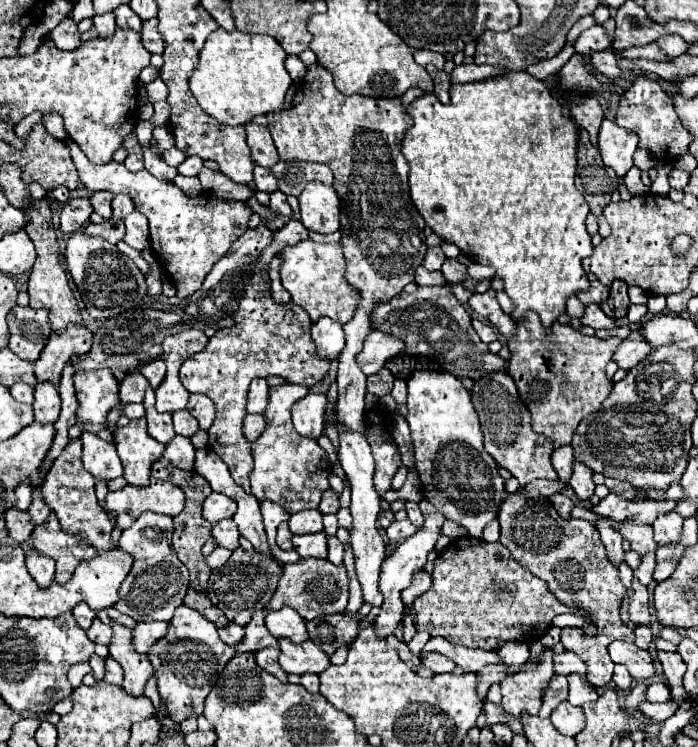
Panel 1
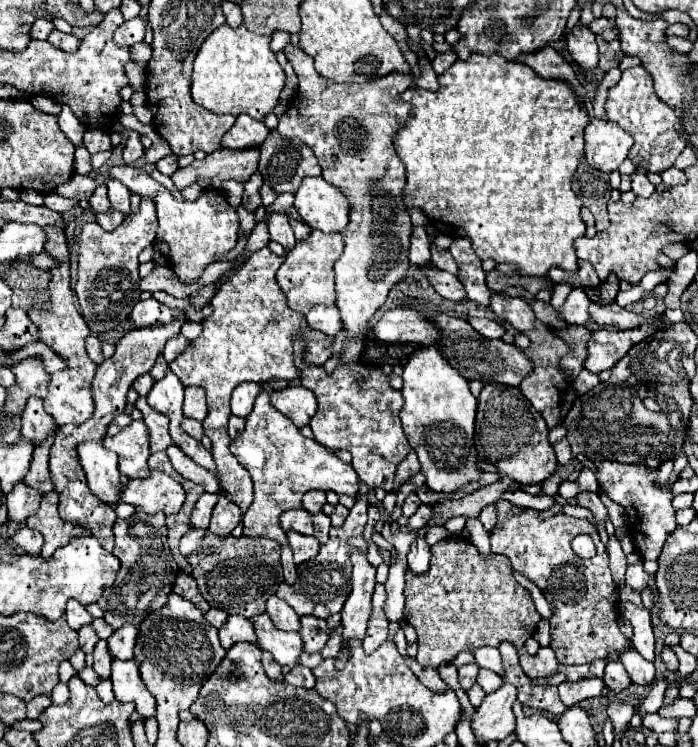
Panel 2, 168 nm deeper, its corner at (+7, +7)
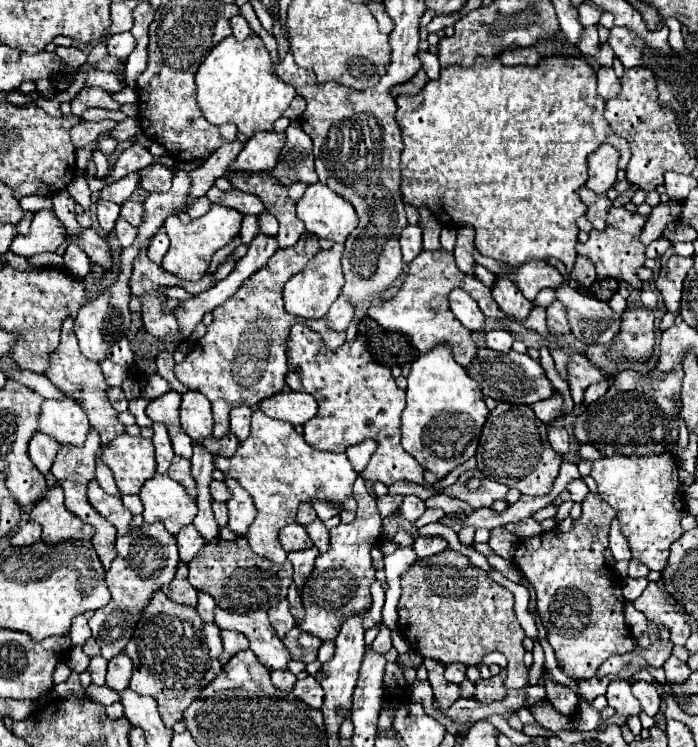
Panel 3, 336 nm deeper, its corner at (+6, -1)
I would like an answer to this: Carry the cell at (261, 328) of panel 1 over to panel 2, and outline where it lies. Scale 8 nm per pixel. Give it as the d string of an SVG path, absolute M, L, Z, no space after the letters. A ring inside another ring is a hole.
M262 248L254 252L254 258L248 258L234 274L230 274L222 284L220 290L216 292L216 300L212 300L212 316L204 320L204 330L202 334L190 344L186 352L182 352L172 364L172 372L184 382L184 384L194 384L202 386L206 390L208 398L208 418L202 422L204 434L212 440L212 454L220 472L220 480L224 484L224 492L232 494L232 502L240 506L242 512L252 504L252 478L244 466L238 464L236 456L230 452L230 436L228 436L228 418L230 418L230 394L240 382L264 382L270 378L284 378L284 380L294 380L300 376L300 370L296 370L294 362L294 334L304 336L304 364L308 366L322 366L330 356L332 356L332 340L330 336L324 336L322 332L312 332L304 320L304 316L296 310L292 310L286 302L286 296L282 294L280 286L274 280L276 270L284 262L284 256L276 256L268 248Z

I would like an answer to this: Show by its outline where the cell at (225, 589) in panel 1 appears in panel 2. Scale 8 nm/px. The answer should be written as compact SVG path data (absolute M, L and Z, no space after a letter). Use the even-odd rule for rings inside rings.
M226 536L216 542L214 554L192 554L188 556L188 562L192 564L192 576L198 582L198 590L210 606L220 608L226 614L240 614L246 618L264 612L268 596L276 592L276 586L282 580L280 544L268 538Z

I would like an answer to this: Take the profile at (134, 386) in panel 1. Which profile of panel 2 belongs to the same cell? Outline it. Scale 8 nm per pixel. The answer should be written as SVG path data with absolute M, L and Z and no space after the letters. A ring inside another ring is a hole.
M144 374L144 376L136 378L136 382L132 384L132 390L136 390L140 396L146 396L146 394L150 392L152 384L154 384L154 380L152 380L148 374Z

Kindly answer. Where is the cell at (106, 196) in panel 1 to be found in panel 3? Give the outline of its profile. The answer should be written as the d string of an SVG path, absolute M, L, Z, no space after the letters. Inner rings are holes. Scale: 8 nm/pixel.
M107 200L97 202L97 222L105 230L105 234L113 232L117 218L119 218L119 204L113 204Z

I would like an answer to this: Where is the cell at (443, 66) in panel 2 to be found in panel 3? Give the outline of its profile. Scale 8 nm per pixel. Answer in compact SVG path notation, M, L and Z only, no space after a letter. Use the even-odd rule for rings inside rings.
M417 52L417 56L419 56L421 66L423 66L425 74L429 76L429 80L437 80L437 76L439 76L439 72L441 72L437 56L435 56L435 54L431 54L431 52Z

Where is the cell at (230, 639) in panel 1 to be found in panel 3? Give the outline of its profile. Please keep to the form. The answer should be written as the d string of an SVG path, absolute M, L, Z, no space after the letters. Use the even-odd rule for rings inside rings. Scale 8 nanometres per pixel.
M199 592L199 602L195 610L205 622L213 622L213 608L215 608L215 600L207 592Z

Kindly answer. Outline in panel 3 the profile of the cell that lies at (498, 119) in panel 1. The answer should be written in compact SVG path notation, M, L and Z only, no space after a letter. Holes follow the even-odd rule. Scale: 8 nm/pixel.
M479 56L475 60L475 64L469 68L453 64L445 70L441 70L439 80L429 80L429 84L425 84L425 88L417 96L409 96L409 94L397 96L395 118L397 118L397 124L401 126L403 142L405 142L405 150L401 154L403 198L405 198L405 202L409 202L415 208L427 206L441 222L445 222L453 228L459 224L473 224L477 230L475 246L479 248L479 252L483 256L495 258L495 260L511 264L511 266L521 266L531 258L537 258L537 260L557 258L567 266L567 270L573 270L575 256L577 256L575 246L577 246L577 234L579 234L579 228L575 222L585 212L585 204L579 200L579 188L587 180L585 160L611 134L611 128L609 128L607 120L603 118L603 108L605 108L605 102L597 94L597 74L587 60L579 60L579 58L563 60L561 56L543 56L543 60L537 66L503 66L497 58L481 58ZM439 206L443 208L443 212L449 218L441 218Z

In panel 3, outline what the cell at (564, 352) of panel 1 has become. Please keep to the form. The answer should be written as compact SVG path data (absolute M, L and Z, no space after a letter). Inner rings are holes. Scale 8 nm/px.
M507 272L497 274L497 280L493 284L493 300L499 304L501 310L505 310L505 314L515 316L519 320L525 320L525 316L529 316L529 312L533 308L533 302L529 302L521 294L521 290L509 278Z

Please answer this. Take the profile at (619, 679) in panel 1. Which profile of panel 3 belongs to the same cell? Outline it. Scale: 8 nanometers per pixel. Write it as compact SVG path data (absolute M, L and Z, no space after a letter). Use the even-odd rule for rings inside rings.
M613 680L605 696L609 706L615 708L615 716L609 720L611 724L625 726L629 716L637 716L641 712L639 700L631 694L631 686L625 680Z

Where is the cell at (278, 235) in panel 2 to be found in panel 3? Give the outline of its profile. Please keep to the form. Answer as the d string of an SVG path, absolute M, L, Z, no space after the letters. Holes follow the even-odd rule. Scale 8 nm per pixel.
M263 212L261 216L259 216L259 230L263 232L263 234L269 234L269 236L277 236L277 218L275 216L269 216L267 212Z

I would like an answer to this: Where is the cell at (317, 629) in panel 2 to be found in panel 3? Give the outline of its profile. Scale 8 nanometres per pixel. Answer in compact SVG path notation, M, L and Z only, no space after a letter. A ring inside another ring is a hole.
M295 626L293 630L289 630L285 634L283 644L287 646L287 650L291 654L291 660L301 660L301 662L309 664L317 658L317 650L323 642L317 640L317 636L309 634L309 632L303 632L301 628Z

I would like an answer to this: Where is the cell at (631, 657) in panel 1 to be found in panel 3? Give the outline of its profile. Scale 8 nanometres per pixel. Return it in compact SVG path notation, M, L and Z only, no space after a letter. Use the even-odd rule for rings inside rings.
M637 682L633 684L633 696L641 702L641 708L647 716L655 716L659 712L659 706L661 706L661 698L657 694L657 690L653 688L653 684L649 682Z

